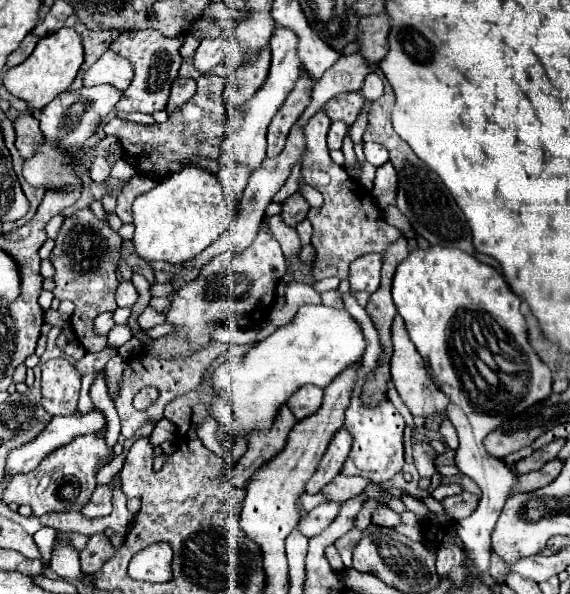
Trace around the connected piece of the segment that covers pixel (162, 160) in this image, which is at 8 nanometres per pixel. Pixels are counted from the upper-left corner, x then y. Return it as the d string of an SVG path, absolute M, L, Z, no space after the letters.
M202 74L198 78L198 90L192 96L192 100L188 100L188 104L184 104L176 112L172 112L168 122L144 126L144 124L120 120L114 116L110 122L106 122L104 132L120 136L120 140L124 144L124 152L130 156L124 158L138 173L148 176L148 178L154 178L154 180L162 180L162 178L178 172L180 162L184 162L192 154L208 156L212 160L216 160L220 156L220 152L222 152L220 148L226 138L226 134L224 134L226 106L224 106L222 92L224 92L224 78L220 78L216 74Z

